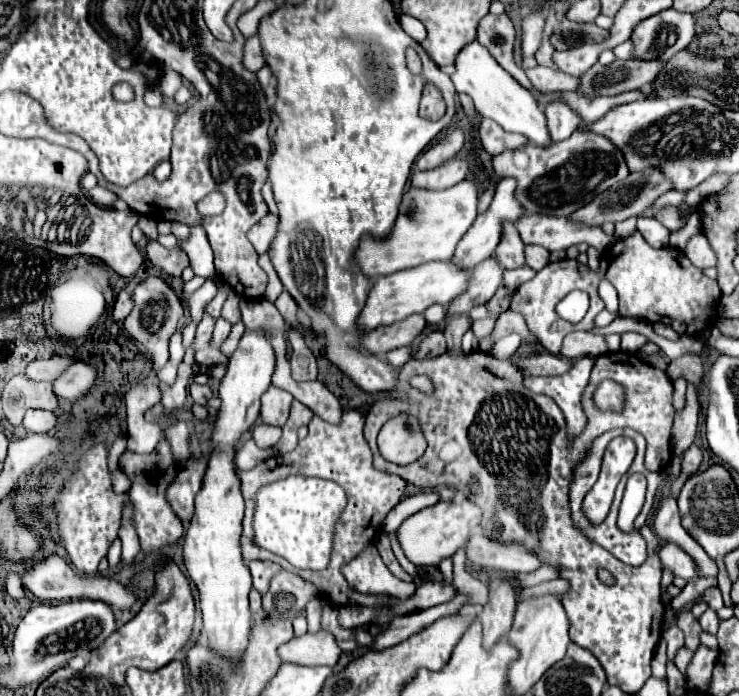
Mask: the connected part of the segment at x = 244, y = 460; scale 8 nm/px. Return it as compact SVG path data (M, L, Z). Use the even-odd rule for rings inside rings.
M246 441L238 447L238 453L236 453L236 465L238 469L252 469L256 467L258 463L270 459L274 455L272 449L260 449L254 441Z

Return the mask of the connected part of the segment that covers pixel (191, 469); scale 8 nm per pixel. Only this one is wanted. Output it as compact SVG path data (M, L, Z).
M206 457L190 458L166 489L166 501L182 521L192 519L194 497L200 491L204 471L206 471Z

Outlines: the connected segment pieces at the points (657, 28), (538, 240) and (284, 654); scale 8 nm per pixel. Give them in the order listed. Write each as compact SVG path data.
M666 9L640 21L632 31L632 57L668 61L678 51L682 51L696 35L694 17L690 13L680 13L676 9Z
M526 213L514 225L524 243L542 245L548 251L564 251L578 243L588 243L598 251L606 251L611 247L600 227L584 227L584 225L572 223L566 217Z
M318 631L318 633L304 633L300 637L292 637L288 643L280 645L280 659L282 663L296 663L306 667L334 667L340 657L340 647L332 633Z

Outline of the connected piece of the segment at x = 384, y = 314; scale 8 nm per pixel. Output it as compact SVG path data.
M448 261L426 263L420 267L396 271L392 275L376 277L376 281L368 293L366 305L364 305L362 313L358 315L358 325L366 333L380 325L392 325L410 315L424 313L432 303L442 303L446 307L446 303L450 303L456 295L460 295L464 291L464 287L468 287L468 279L470 279L470 271L460 271L458 267L452 267L452 263L448 263Z

